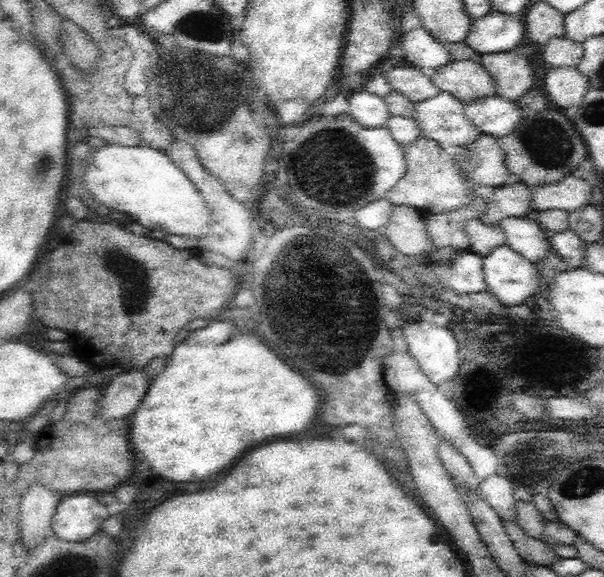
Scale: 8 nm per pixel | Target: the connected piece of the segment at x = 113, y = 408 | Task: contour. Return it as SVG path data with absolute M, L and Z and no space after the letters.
M134 369L130 373L122 373L108 381L102 397L102 417L104 419L120 419L132 417L148 389L152 385L150 375L144 369Z

